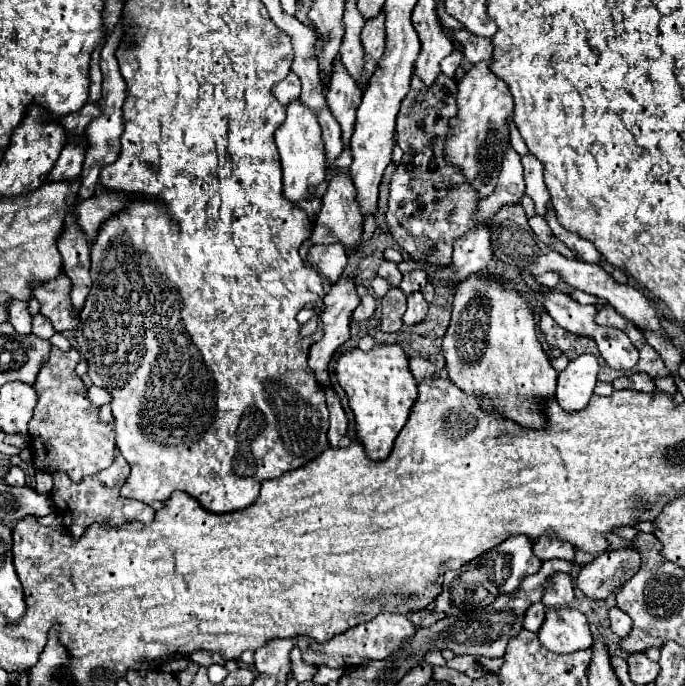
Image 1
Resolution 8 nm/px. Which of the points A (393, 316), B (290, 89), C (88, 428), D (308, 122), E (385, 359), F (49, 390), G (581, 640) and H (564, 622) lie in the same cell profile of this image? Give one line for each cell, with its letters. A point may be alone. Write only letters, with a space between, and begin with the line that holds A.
A
B
C F
D
E
G H

